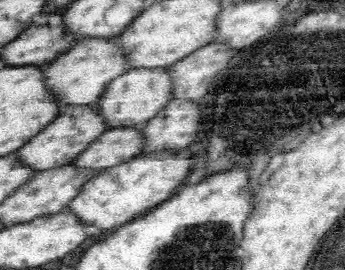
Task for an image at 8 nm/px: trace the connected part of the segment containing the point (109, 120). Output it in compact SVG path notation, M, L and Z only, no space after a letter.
M160 68L129 70L113 78L104 88L99 100L92 106L103 119L106 130L126 128L142 130L147 120L151 120L170 101L170 76L167 70Z

